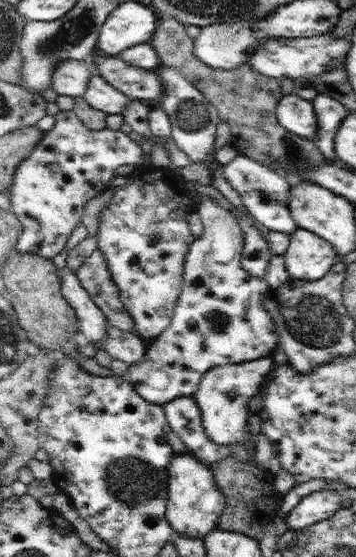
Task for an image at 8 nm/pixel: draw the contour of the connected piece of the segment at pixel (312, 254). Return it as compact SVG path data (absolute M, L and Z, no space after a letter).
M296 228L290 234L289 246L283 256L291 278L310 281L324 277L339 259L330 242L302 228Z

